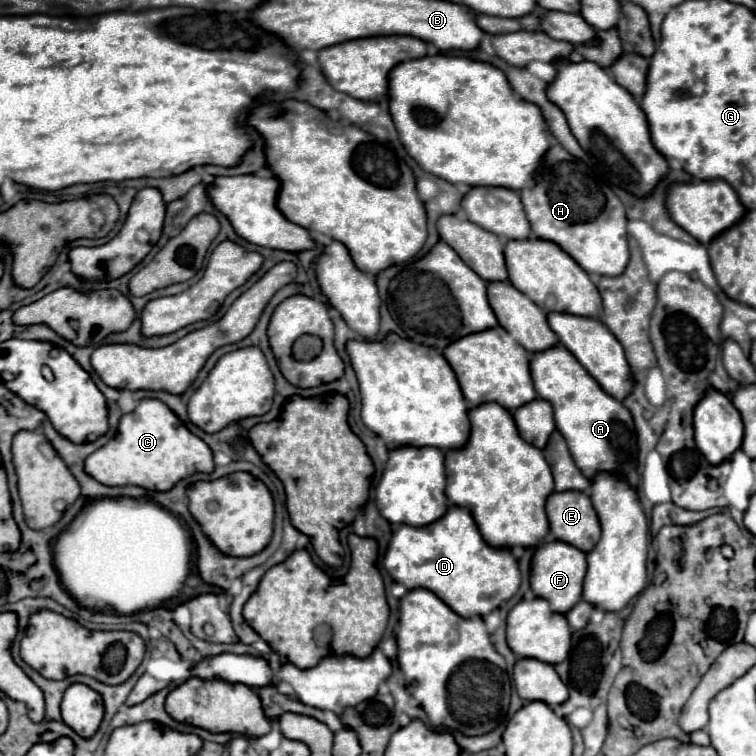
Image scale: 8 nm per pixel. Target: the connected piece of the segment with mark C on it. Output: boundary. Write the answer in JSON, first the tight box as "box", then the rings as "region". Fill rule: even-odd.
{"box":[86,397,214,491],"region":[[[150,397],[142,399],[134,411],[126,413],[120,419],[116,437],[112,437],[104,447],[94,451],[86,459],[86,473],[90,473],[96,481],[104,485],[138,485],[148,491],[168,491],[180,479],[192,473],[212,473],[212,469],[214,469],[214,461],[210,447],[200,437],[196,437],[168,405]]]}

